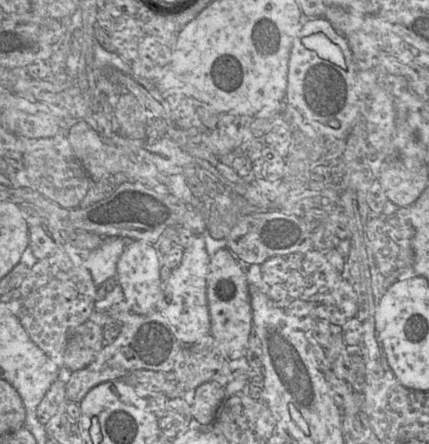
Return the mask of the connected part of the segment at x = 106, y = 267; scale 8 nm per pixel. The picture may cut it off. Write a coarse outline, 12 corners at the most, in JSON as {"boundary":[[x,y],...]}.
{"boundary":[[104,238],[85,254],[85,267],[97,286],[116,276],[127,242]]}

